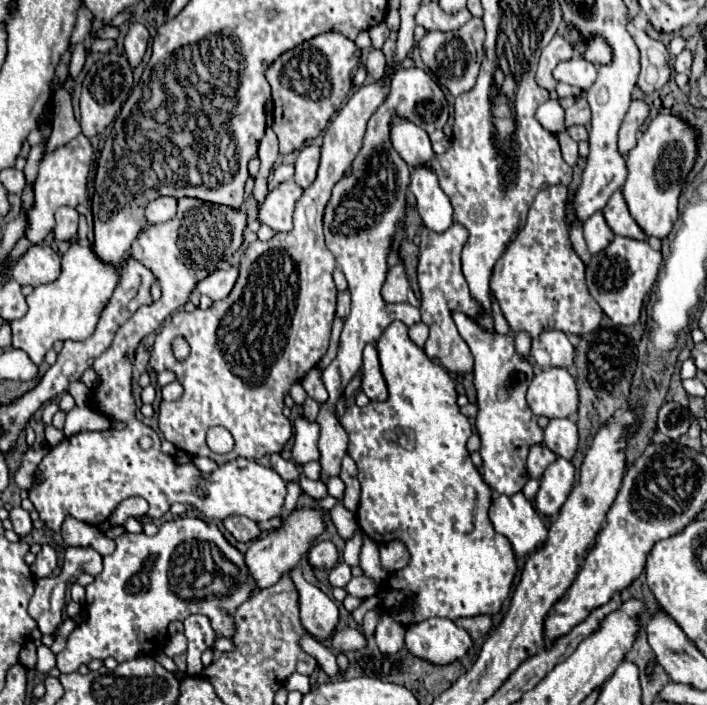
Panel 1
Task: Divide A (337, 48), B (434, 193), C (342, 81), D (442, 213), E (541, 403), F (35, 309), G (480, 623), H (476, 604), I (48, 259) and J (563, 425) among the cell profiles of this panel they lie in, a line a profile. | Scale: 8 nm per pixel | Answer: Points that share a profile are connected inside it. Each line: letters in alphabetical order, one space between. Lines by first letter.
A C
B D
E
F
G
H
I
J

